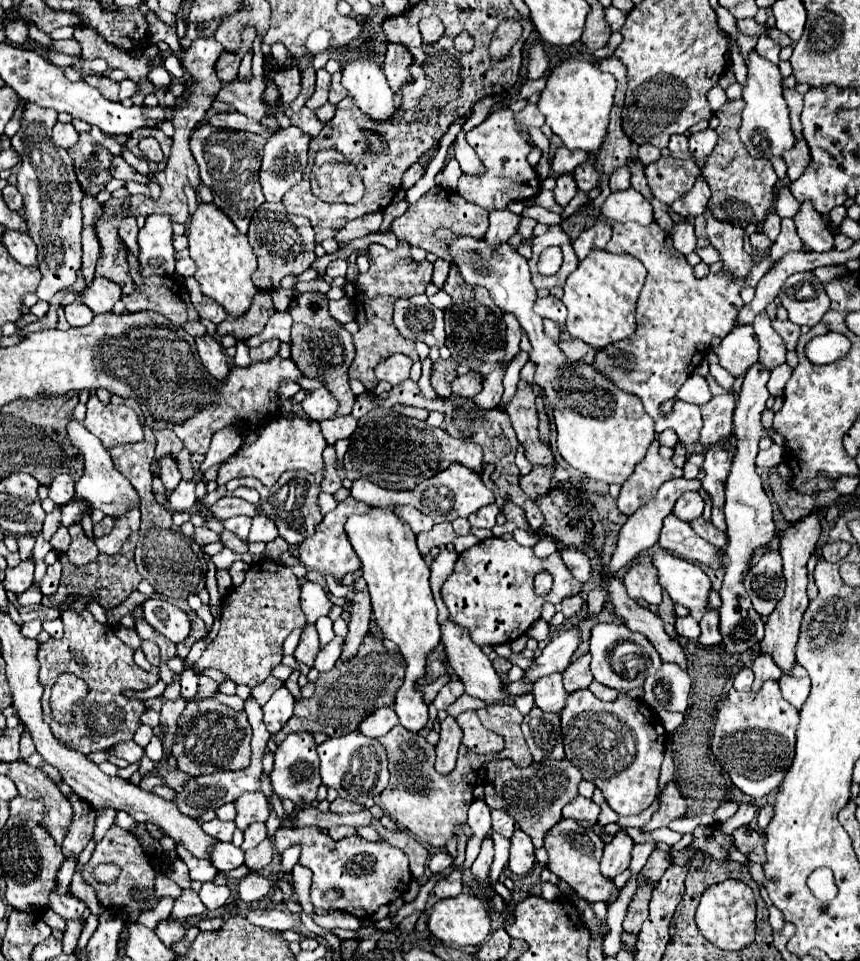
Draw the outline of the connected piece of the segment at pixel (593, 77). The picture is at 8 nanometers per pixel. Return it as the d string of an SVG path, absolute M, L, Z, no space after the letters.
M569 58L555 66L555 70L551 72L547 86L537 102L537 108L545 116L549 128L563 140L567 148L577 148L593 154L605 144L613 96L615 78L611 74L601 72L591 62Z

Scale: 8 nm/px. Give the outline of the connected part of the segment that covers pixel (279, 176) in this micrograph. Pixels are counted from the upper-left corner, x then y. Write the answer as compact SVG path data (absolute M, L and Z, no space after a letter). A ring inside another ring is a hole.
M289 126L285 130L277 130L265 144L265 156L259 170L259 182L267 202L281 202L285 192L303 180L303 172L307 168L307 150L311 136L299 130L297 126Z

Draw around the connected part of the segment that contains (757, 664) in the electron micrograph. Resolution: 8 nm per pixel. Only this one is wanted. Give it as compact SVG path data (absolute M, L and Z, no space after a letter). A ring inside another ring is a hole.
M767 654L757 656L757 660L753 662L753 672L755 672L755 682L751 692L757 692L765 680L777 680L781 676L781 670L777 668L777 664L773 664L773 660Z

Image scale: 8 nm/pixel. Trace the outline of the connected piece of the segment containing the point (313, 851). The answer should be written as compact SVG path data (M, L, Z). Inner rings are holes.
M279 828L273 836L275 854L283 854L289 846L297 844L301 848L299 864L313 872L311 902L319 910L341 910L357 916L359 920L371 918L375 910L383 904L391 904L401 898L413 880L409 870L409 858L403 850L387 842L367 842L361 836L349 836L343 840L333 840L327 832L319 828ZM329 890L337 890L339 898L325 900Z

